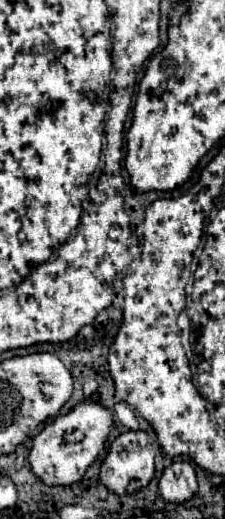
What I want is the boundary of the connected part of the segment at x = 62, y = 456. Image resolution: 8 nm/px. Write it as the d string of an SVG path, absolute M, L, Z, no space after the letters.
M85 401L71 409L67 415L57 417L51 425L47 425L37 437L33 439L33 449L29 453L31 471L45 483L45 485L71 485L79 481L87 467L97 459L99 451L105 447L109 437L113 419L107 407Z

